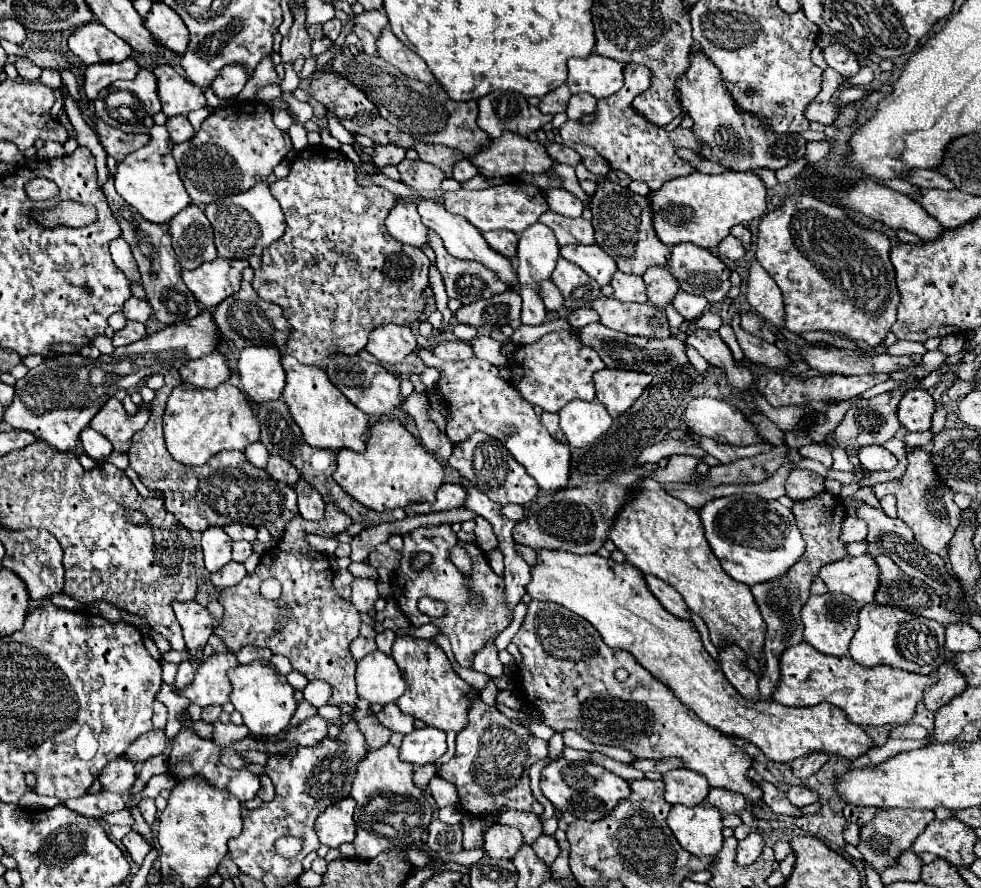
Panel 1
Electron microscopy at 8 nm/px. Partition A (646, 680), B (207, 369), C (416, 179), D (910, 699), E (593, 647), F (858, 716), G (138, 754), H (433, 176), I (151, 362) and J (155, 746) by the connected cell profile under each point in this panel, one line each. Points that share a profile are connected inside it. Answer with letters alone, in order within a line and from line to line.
A E
B
C H
D F
G J
I

